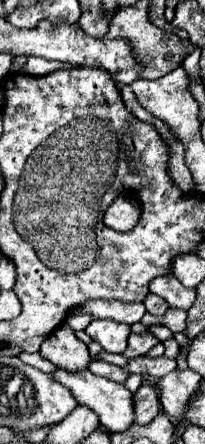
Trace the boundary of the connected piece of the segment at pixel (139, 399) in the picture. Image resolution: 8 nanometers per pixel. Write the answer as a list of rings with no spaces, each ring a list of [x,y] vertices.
[[[144,382],[138,392],[134,394],[134,406],[136,406],[136,424],[148,424],[152,418],[158,416],[160,412],[160,402],[156,388],[148,382]]]

